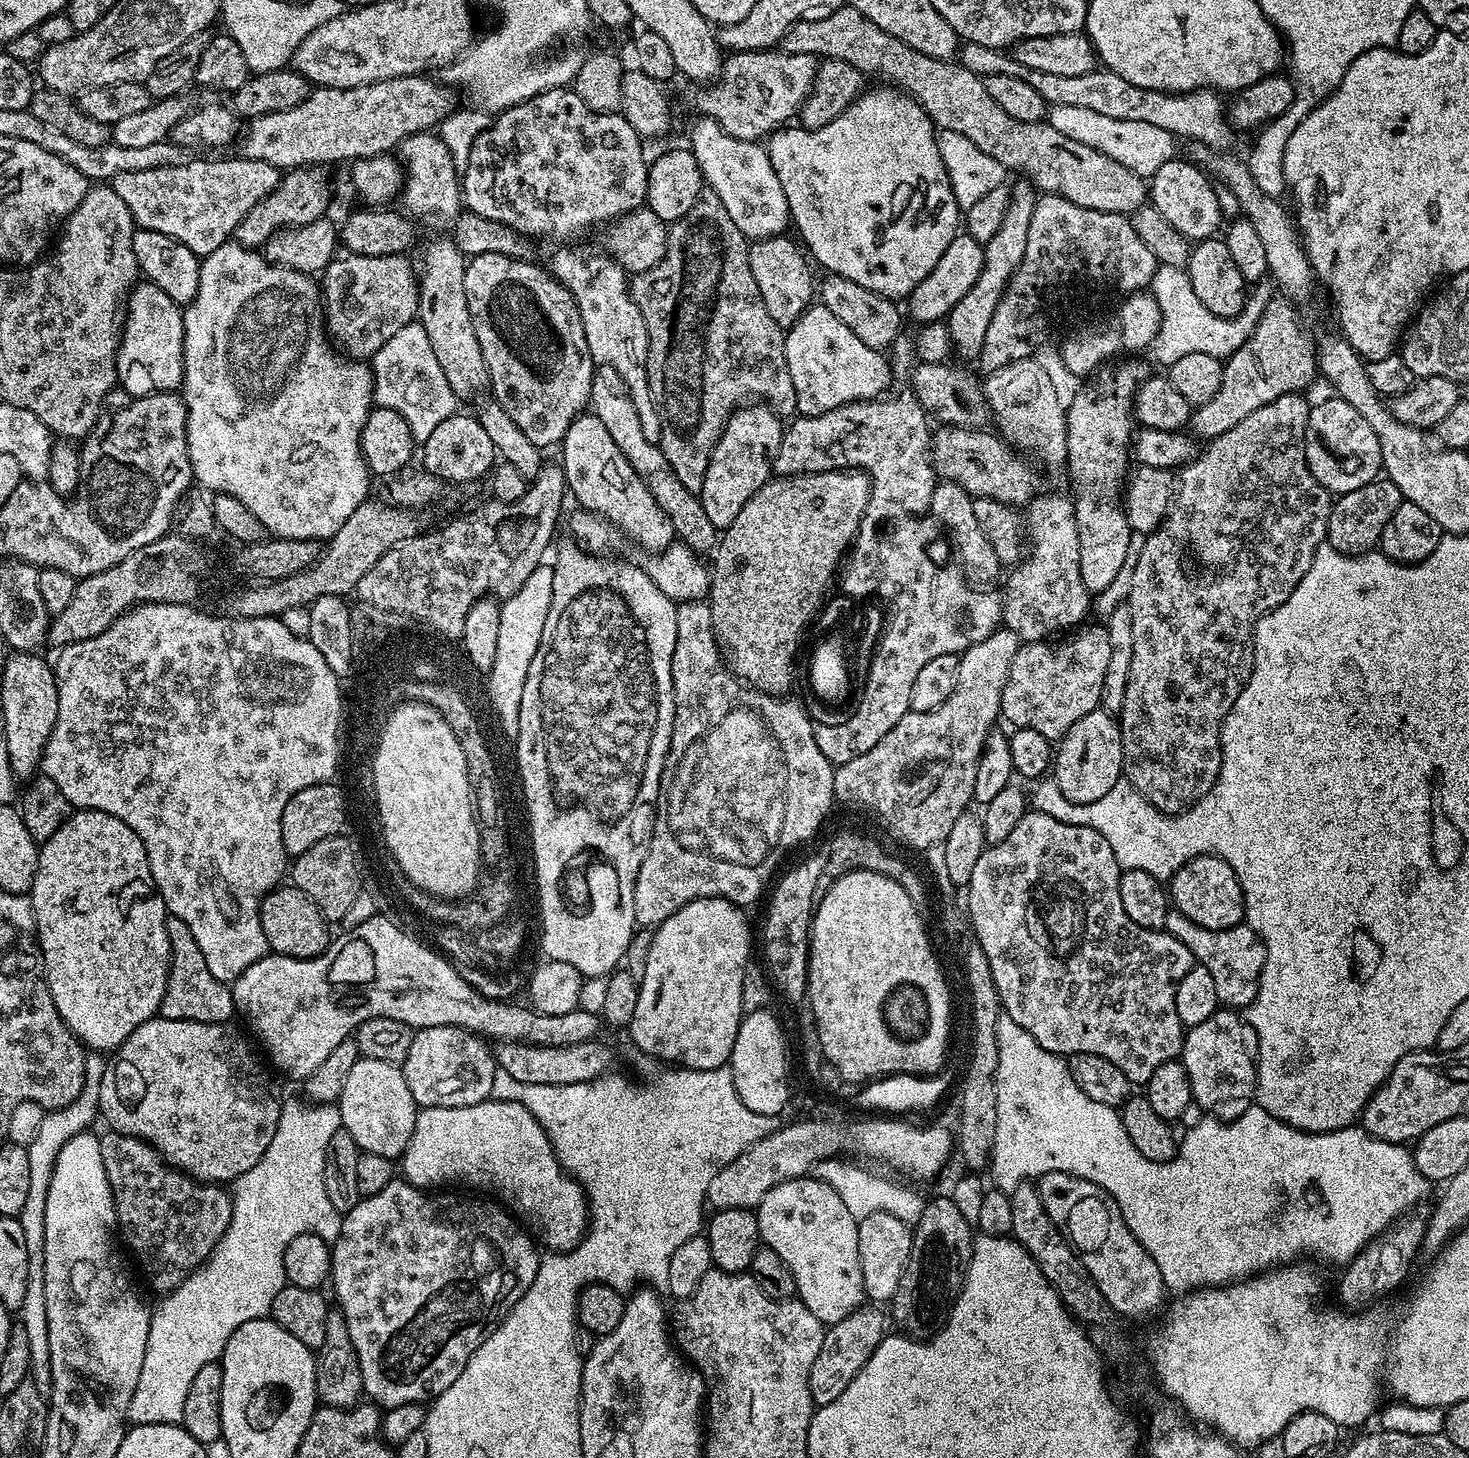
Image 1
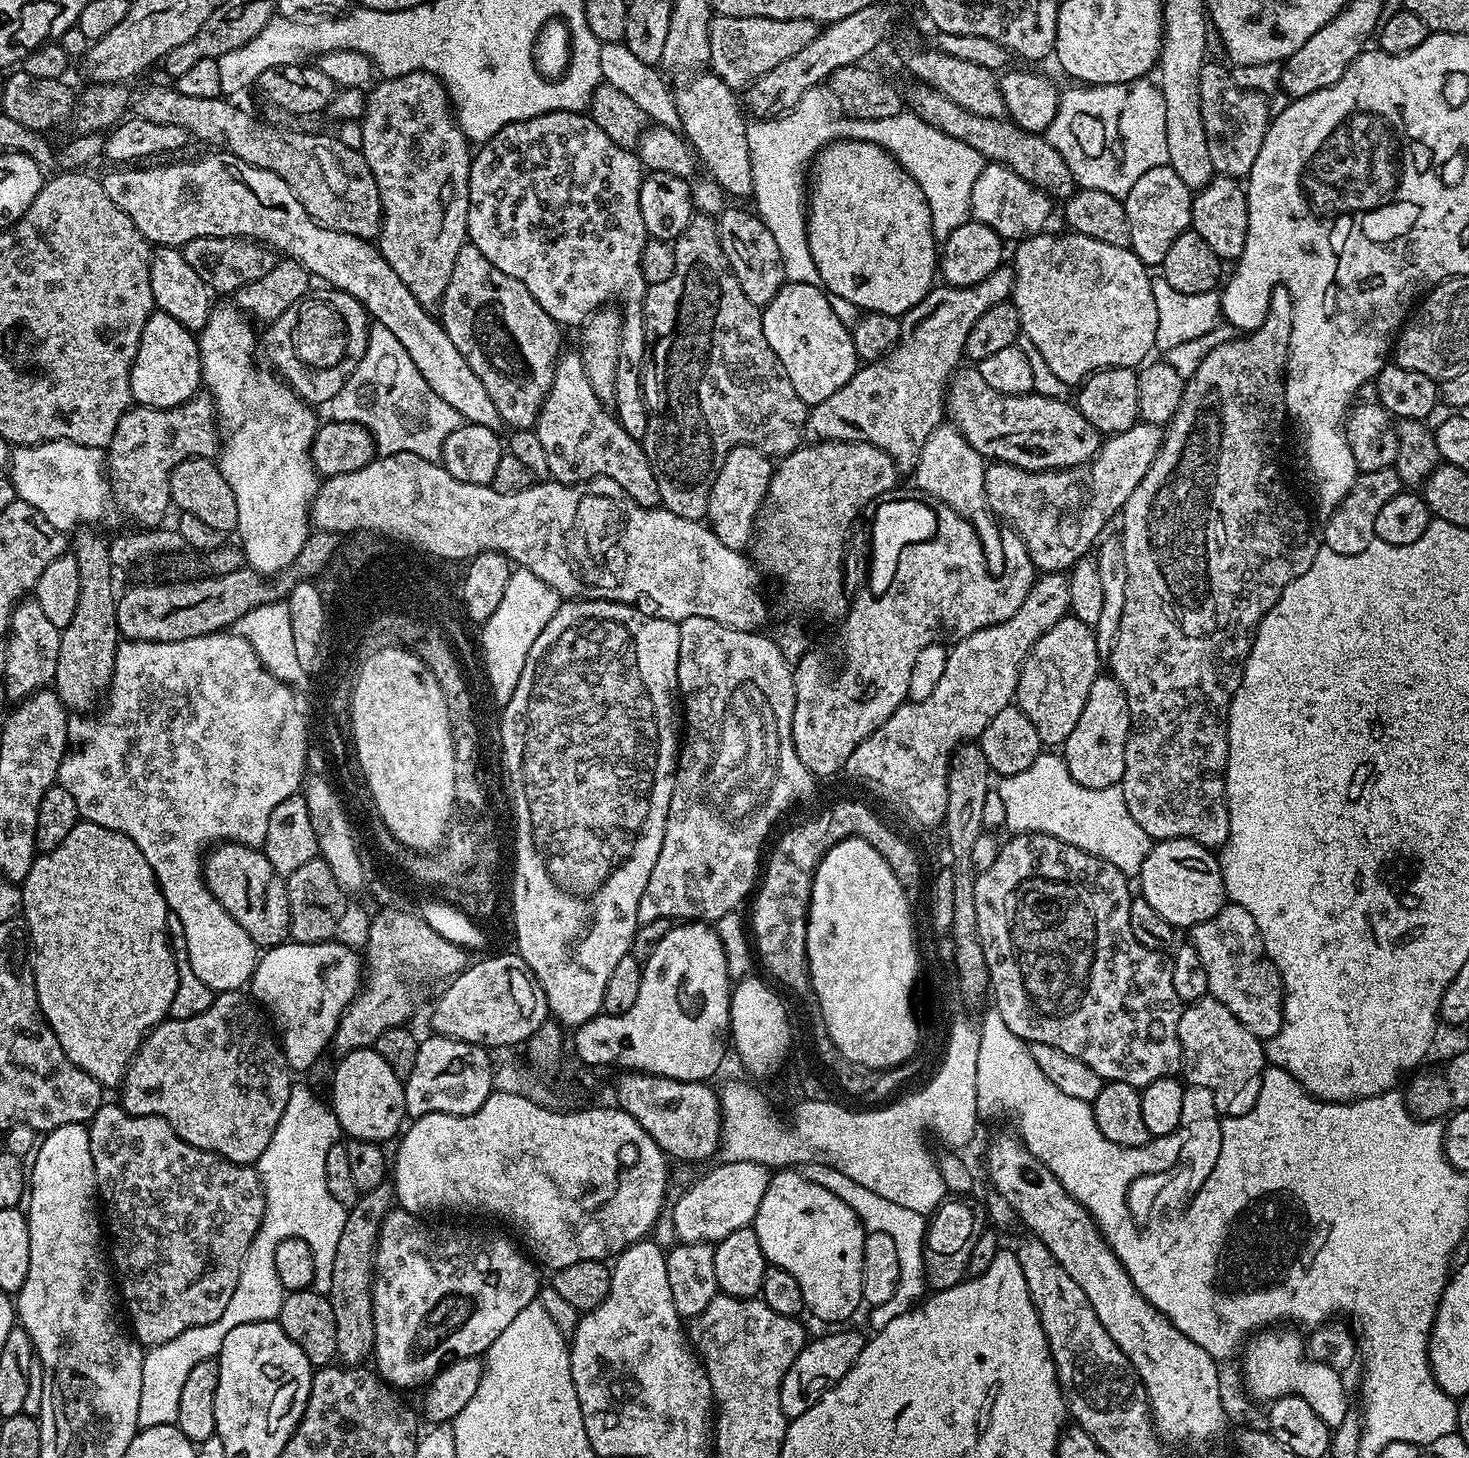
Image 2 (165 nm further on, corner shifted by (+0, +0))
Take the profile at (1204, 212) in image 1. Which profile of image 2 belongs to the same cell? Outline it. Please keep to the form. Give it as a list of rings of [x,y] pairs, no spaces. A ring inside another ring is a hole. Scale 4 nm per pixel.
[[[1167,164],[1146,170],[1146,174],[1130,186],[1128,195],[1123,197],[1126,218],[1130,222],[1130,247],[1143,264],[1163,265],[1166,250],[1170,250],[1174,238],[1191,229],[1193,195],[1193,189],[1188,188]]]

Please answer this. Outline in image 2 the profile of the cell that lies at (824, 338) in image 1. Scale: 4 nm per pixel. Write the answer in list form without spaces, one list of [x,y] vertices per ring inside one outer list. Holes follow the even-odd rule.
[[[785,282],[774,294],[769,304],[763,305],[760,317],[762,318],[762,334],[766,334],[766,342],[770,342],[770,350],[778,354],[778,362],[786,370],[786,378],[790,378],[790,386],[794,386],[794,394],[802,398],[809,406],[818,402],[826,402],[834,390],[842,390],[846,382],[855,374],[858,367],[858,357],[854,350],[852,333],[849,325],[843,324],[830,310],[829,293],[820,284],[793,284]]]

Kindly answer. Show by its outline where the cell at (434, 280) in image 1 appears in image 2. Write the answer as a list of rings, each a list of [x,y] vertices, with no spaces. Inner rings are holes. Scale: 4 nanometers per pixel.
[[[419,71],[393,80],[381,79],[379,83],[367,93],[364,115],[358,124],[358,147],[374,174],[374,182],[378,182],[382,202],[378,247],[394,274],[406,282],[406,290],[418,298],[422,307],[436,310],[446,294],[458,250],[468,240],[468,187],[474,152],[468,149],[470,141],[457,124],[448,91],[437,76]]]

